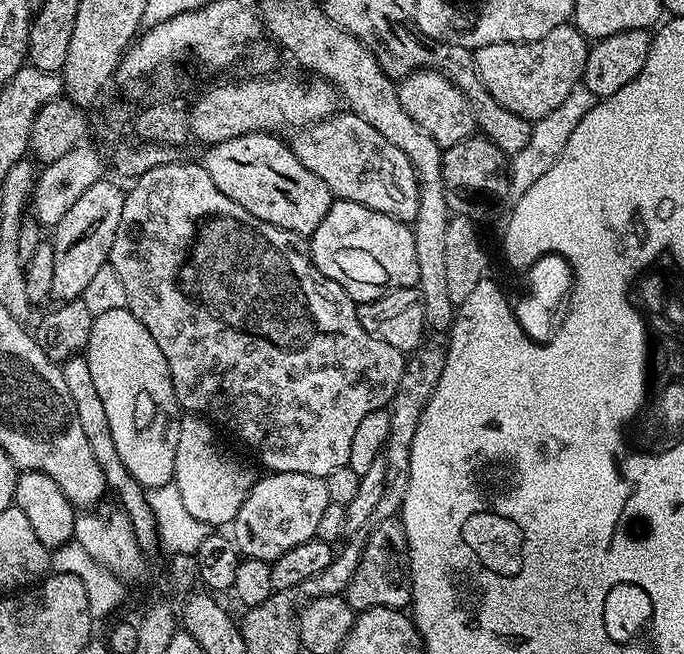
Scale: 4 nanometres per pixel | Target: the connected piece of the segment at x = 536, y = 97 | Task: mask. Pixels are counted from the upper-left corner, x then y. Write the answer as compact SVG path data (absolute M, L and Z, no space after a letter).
M569 22L550 30L546 38L525 44L491 44L475 49L476 72L490 94L506 110L535 122L565 101L567 94L581 83L590 41Z

